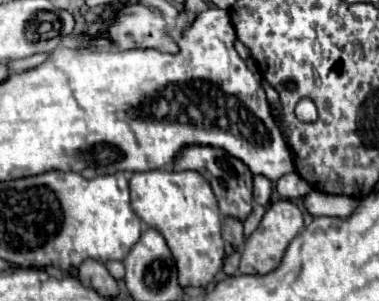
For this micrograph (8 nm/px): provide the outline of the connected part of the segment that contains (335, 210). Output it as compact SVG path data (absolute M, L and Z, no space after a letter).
M312 189L303 198L303 203L312 217L348 217L358 205L354 197L332 195Z

